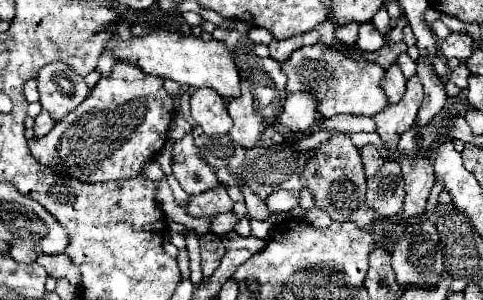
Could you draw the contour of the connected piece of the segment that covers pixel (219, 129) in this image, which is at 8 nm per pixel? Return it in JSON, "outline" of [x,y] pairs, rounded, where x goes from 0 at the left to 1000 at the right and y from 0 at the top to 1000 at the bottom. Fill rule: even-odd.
{"outline":[[[416,290],[395,317],[395,383],[429,450],[474,443],[482,417],[466,330],[429,290]]]}

